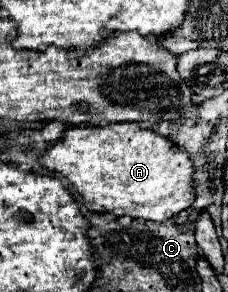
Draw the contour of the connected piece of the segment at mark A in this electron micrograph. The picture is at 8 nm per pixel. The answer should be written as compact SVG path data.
M122 122L122 124L108 124L106 128L102 128L102 126L90 126L90 124L70 126L68 130L64 130L64 134L62 134L60 140L56 140L54 144L50 144L50 146L42 152L40 164L42 164L44 168L52 170L52 172L62 174L62 176L76 188L76 192L82 196L84 206L88 206L90 212L108 212L108 214L114 214L114 216L130 216L130 218L142 218L142 220L152 220L152 222L166 222L170 216L174 216L174 214L178 214L180 210L188 208L188 206L192 204L192 200L194 200L194 186L192 186L192 182L194 182L194 178L192 178L194 168L192 168L190 156L188 156L182 148L178 148L170 138L160 136L160 134L148 130L148 128L144 130L144 128L140 128L138 124Z

